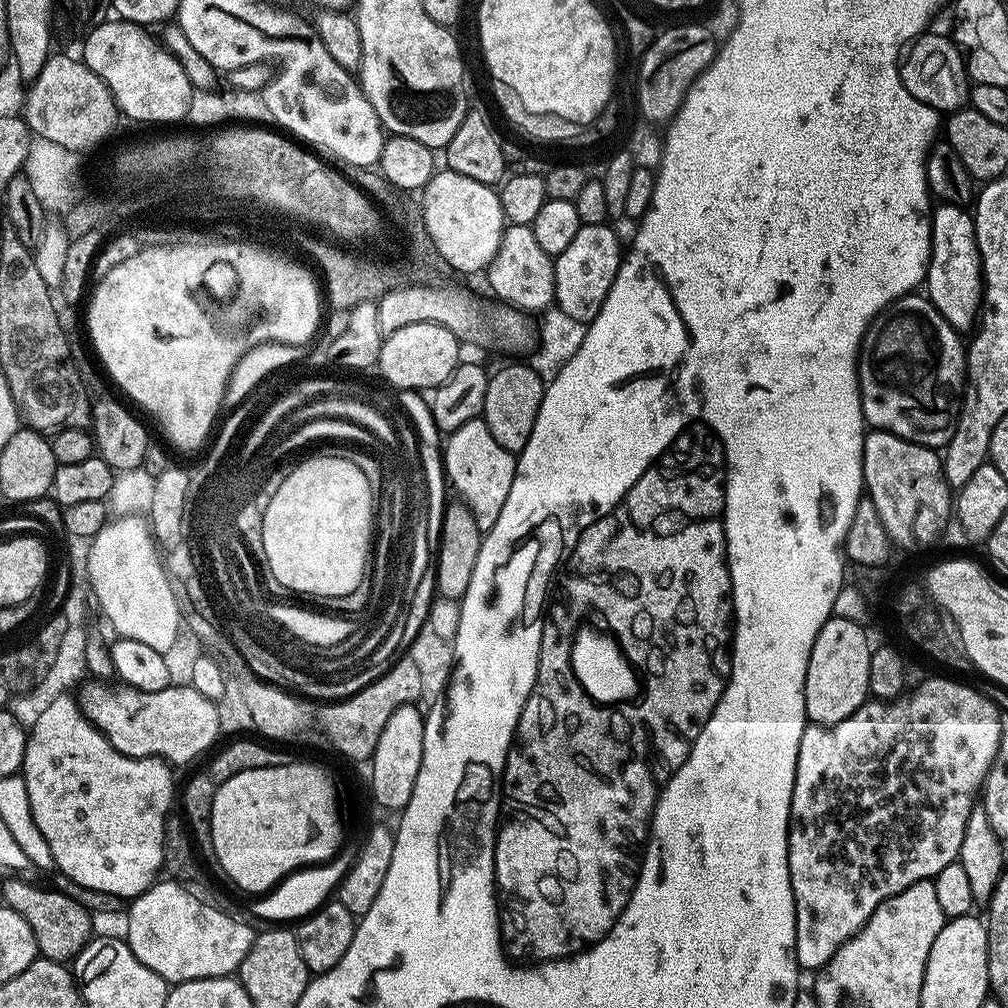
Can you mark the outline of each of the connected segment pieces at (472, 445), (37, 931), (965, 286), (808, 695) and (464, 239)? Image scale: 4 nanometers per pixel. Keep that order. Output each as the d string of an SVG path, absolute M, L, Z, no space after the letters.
M482 418L466 422L466 426L458 426L458 430L447 437L442 451L444 471L451 487L456 487L461 492L457 493L471 506L481 533L488 533L494 522L498 522L502 506L506 506L510 486L514 486L517 457L498 446Z
M12 880L4 888L3 903L10 910L22 914L22 918L26 918L26 926L34 930L36 951L43 959L71 962L89 940L93 939L93 914L74 902L74 898L66 898L66 894L55 890L47 892L44 888L35 888L22 880Z
M941 203L939 207L940 209L936 213L933 211L930 216L932 257L928 260L926 295L942 314L942 318L946 318L946 322L950 322L950 326L957 332L964 334L967 333L967 328L972 330L977 327L984 303L984 269L980 266L980 251L976 245L976 222L973 213L961 205Z
M833 615L814 638L814 646L808 655L804 679L804 714L813 724L837 724L854 714L869 699L870 654L873 645L868 644L865 629Z
M437 170L432 173L428 185L423 188L422 196L422 217L426 230L429 231L439 253L450 262L454 272L483 273L495 258L506 227L499 191L493 185L466 178L466 174Z

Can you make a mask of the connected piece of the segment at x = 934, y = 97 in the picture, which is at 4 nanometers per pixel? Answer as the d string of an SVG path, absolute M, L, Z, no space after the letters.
M928 35L917 36L911 47L907 49L900 65L900 77L906 90L910 90L914 98L918 98L932 108L951 114L965 103L970 92L969 85L967 83L964 85L966 60L952 38L946 35L946 37L940 36L935 40L934 37Z

